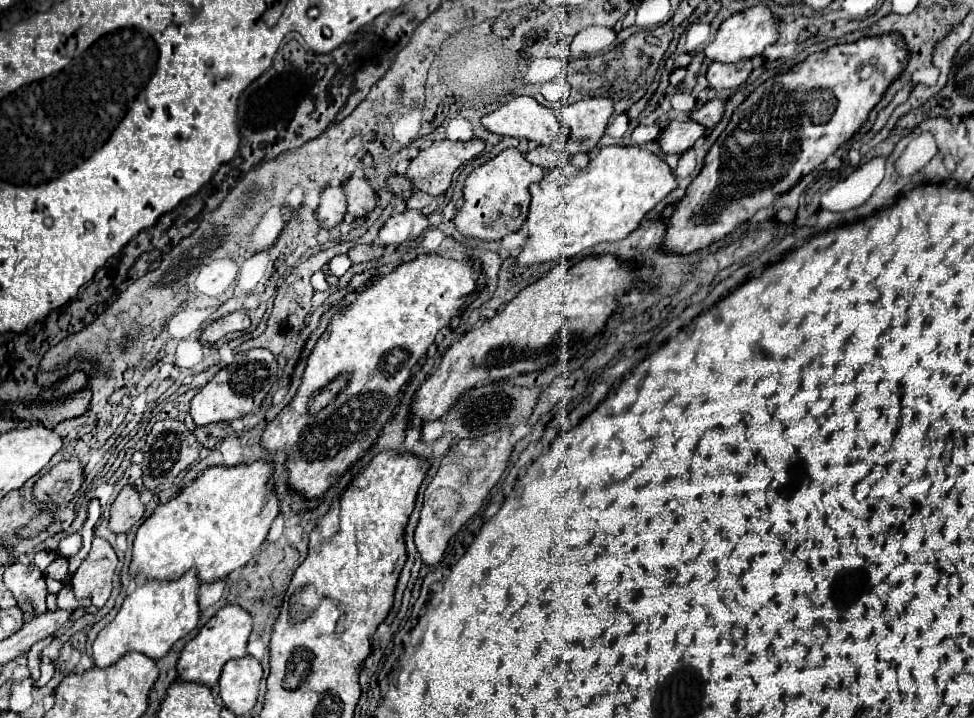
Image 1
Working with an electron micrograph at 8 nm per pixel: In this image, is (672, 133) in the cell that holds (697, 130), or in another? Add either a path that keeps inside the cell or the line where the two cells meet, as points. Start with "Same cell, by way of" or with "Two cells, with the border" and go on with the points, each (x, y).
Same cell, by way of (683, 138)

